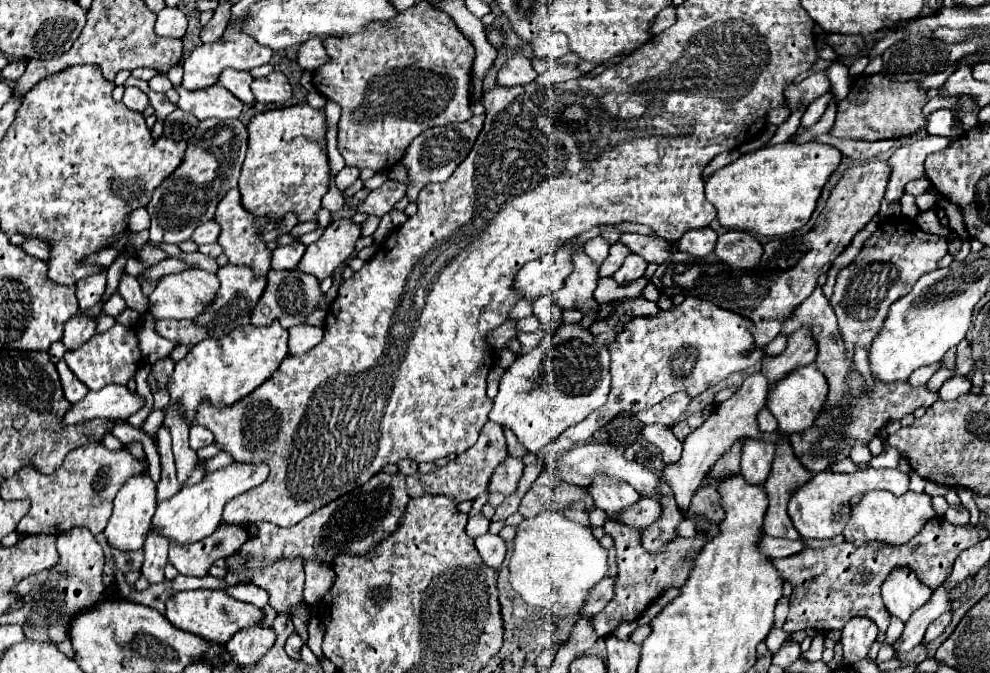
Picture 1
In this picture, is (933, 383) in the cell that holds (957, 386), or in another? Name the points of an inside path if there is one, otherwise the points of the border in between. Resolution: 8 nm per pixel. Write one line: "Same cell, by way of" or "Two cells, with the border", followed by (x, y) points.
Two cells, with the border (938, 392), (938, 390), (940, 390), (940, 388), (942, 387), (942, 384), (950, 380), (950, 378), (953, 378), (955, 375)

